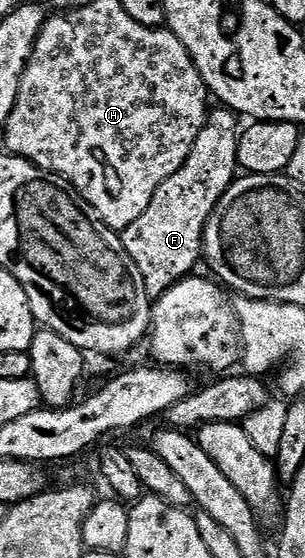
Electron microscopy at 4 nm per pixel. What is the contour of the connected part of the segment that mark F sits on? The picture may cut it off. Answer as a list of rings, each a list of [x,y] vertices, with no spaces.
[[[228,109],[210,110],[205,124],[199,129],[195,143],[187,161],[151,197],[151,205],[143,209],[139,221],[131,221],[120,232],[125,252],[133,266],[143,273],[143,285],[150,300],[157,300],[167,289],[171,289],[180,279],[190,278],[203,259],[205,249],[205,226],[223,193],[238,178],[237,137],[238,116]]]

